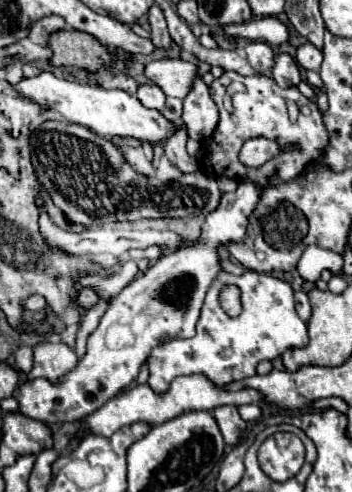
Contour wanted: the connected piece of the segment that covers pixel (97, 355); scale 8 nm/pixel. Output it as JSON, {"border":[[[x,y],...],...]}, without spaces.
{"border":[[[251,181],[239,183],[233,193],[223,193],[217,209],[205,217],[197,241],[163,255],[147,273],[133,279],[113,299],[99,327],[89,335],[85,357],[79,359],[71,373],[61,377],[59,385],[51,385],[47,379],[35,379],[19,387],[19,411],[49,425],[79,421],[125,391],[137,379],[153,347],[173,337],[193,337],[205,293],[221,271],[219,247],[245,241],[249,215],[255,211],[261,193],[263,187]]]}

